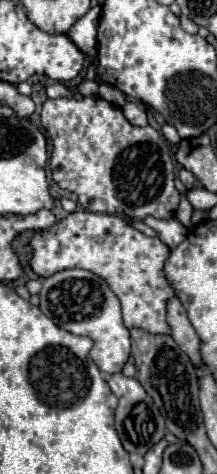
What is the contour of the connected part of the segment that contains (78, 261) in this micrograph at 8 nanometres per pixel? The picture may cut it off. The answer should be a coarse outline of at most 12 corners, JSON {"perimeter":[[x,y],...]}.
{"perimeter":[[77,210],[29,240],[47,278],[91,270],[127,328],[171,334],[169,248],[119,216]]}

